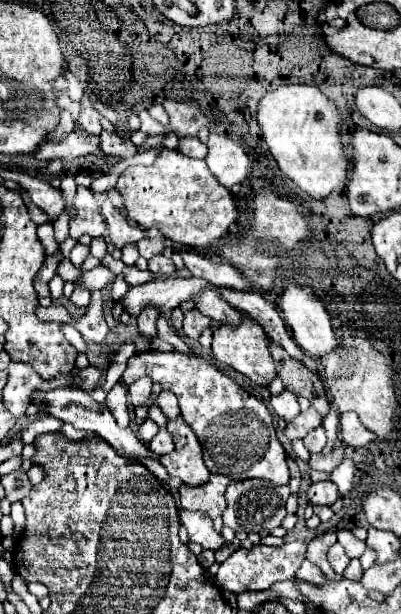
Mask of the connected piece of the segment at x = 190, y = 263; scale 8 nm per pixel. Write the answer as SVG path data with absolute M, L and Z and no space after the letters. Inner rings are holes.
M180 249L178 253L182 255L186 269L194 277L202 277L218 287L232 287L232 289L240 289L240 291L250 291L250 287L240 279L240 271L236 271L234 267L230 267L226 263L212 261L212 259L204 259L202 255L188 251L188 249Z

